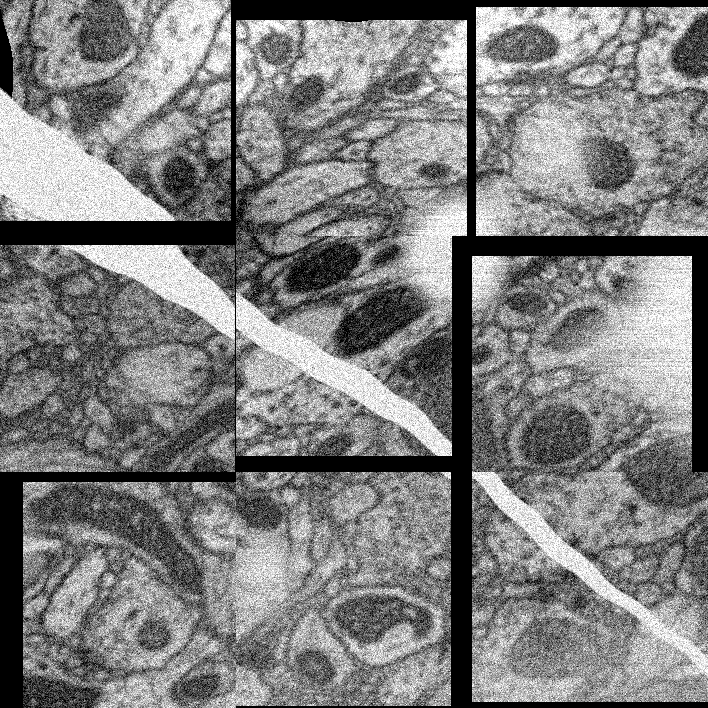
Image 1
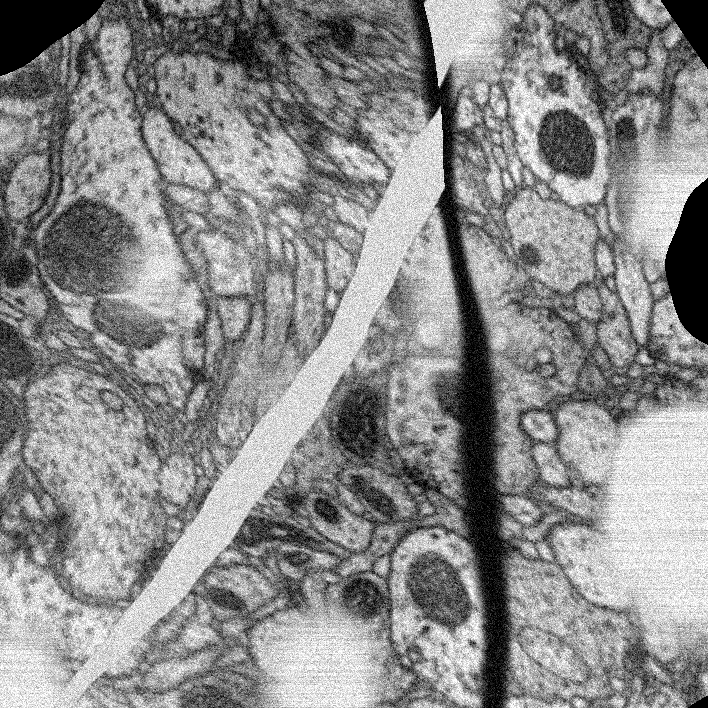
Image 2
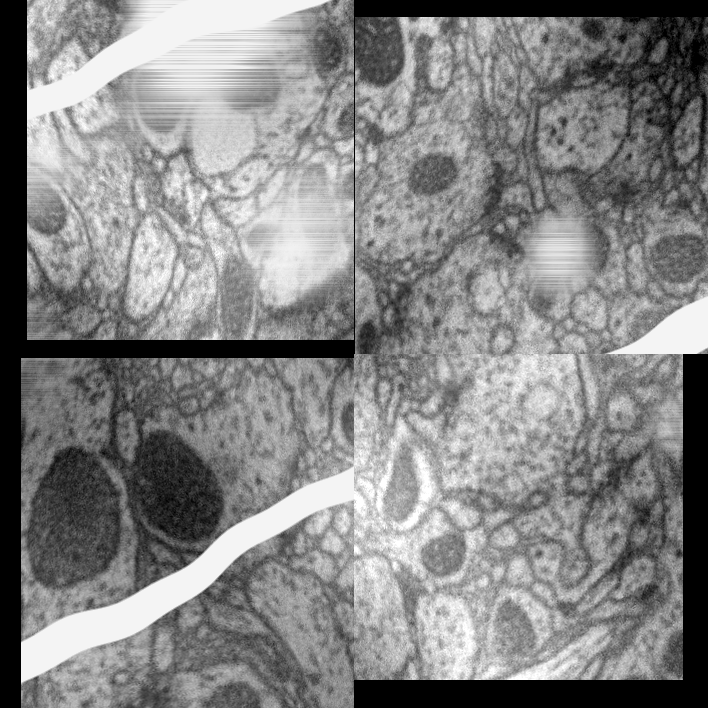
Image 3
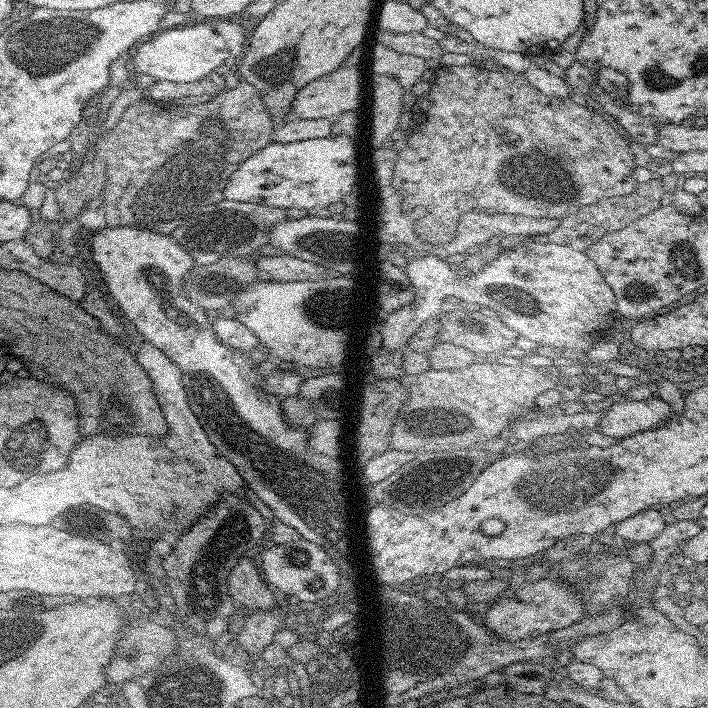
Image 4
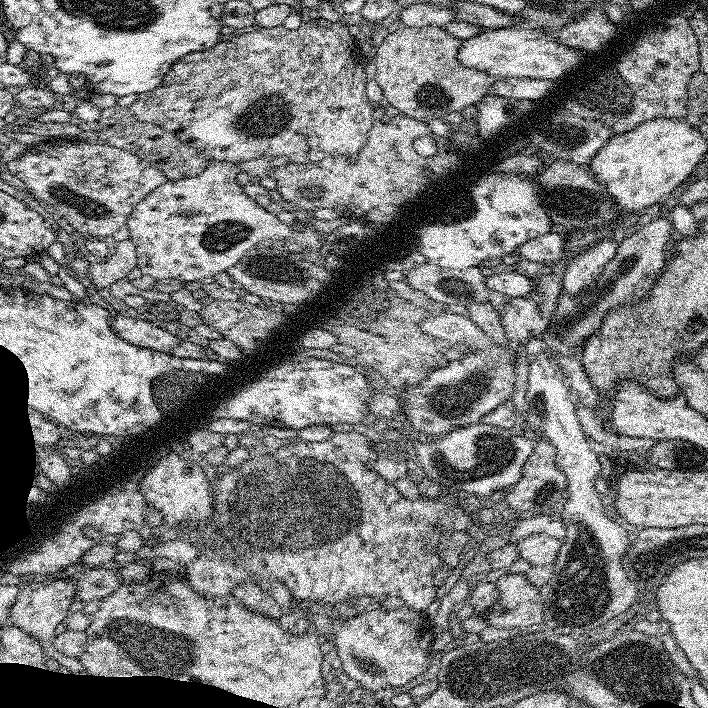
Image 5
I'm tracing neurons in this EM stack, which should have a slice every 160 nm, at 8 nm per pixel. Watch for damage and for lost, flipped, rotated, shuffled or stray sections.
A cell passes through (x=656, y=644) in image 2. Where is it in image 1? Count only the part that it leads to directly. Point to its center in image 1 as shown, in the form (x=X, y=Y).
(x=24, y=391)

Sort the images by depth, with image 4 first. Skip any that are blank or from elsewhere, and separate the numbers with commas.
4, 5, 1, 3, 2

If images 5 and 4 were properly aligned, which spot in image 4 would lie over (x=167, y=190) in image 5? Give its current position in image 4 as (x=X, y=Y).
(x=577, y=263)

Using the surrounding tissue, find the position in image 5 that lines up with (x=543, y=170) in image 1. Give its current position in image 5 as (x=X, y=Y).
(x=345, y=110)

